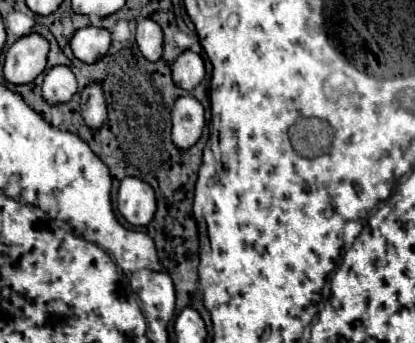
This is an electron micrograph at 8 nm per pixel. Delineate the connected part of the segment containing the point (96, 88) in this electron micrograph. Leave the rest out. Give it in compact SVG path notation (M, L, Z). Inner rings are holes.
M98 82L88 84L80 92L80 108L82 108L84 122L90 128L100 128L106 122L106 98L104 98L104 90Z

